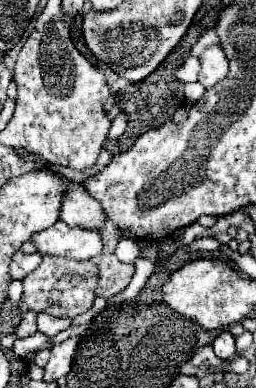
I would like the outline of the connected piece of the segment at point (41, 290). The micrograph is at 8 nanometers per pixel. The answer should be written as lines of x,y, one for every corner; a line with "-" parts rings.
44,256
42,264
24,278
24,306
34,312
48,312
52,316
80,316
94,304
94,288
98,282
98,266
92,260
66,260

